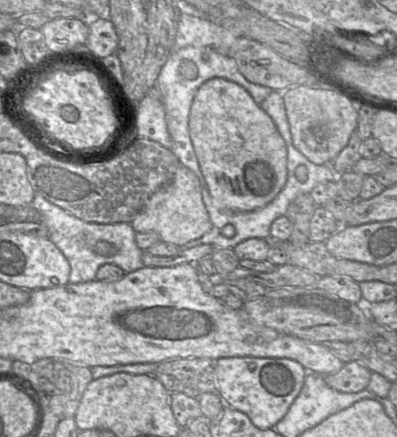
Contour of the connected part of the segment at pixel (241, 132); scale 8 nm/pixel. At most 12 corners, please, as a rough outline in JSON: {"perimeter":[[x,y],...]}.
{"perimeter":[[202,84],[189,133],[217,208],[263,208],[286,143],[241,85]]}

